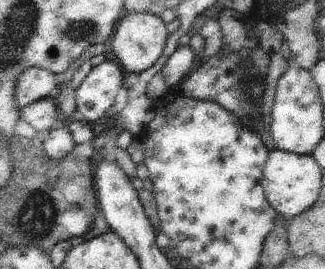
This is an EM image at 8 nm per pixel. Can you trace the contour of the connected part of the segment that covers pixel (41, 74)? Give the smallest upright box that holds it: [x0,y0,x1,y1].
[16,67,59,109]

